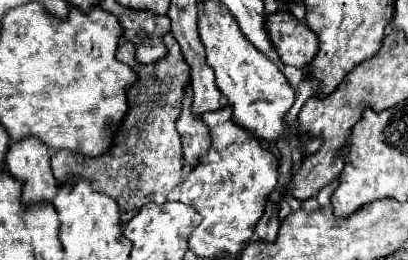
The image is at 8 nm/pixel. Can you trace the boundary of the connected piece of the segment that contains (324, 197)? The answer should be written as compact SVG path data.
M337 177L318 192L316 199L321 207L330 206L330 197L332 196L333 191L337 188L338 184L339 178Z

